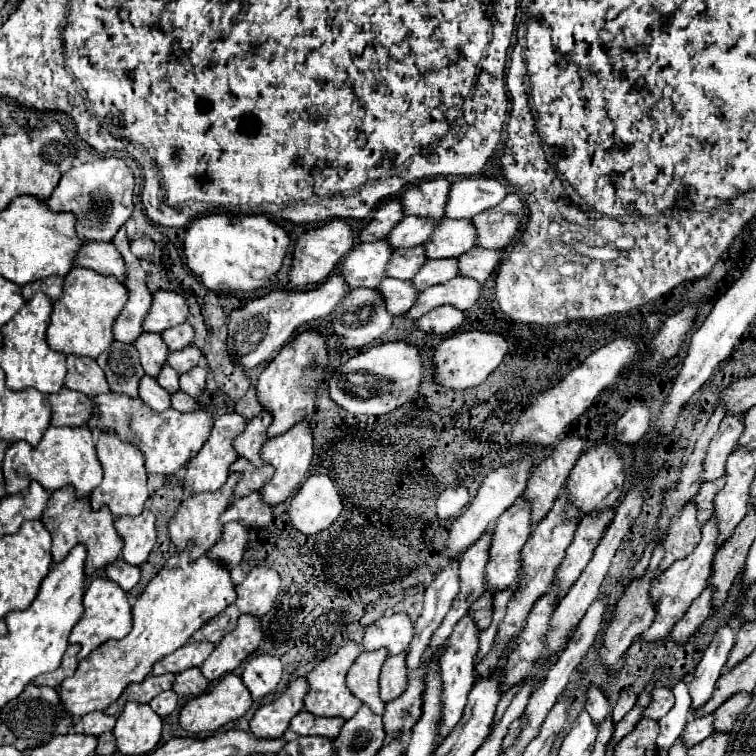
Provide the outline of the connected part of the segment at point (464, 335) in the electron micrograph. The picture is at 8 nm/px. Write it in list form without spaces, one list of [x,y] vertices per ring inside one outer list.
[[[472,330],[472,332],[460,332],[454,334],[446,340],[442,340],[436,346],[434,354],[434,364],[436,364],[436,374],[434,380],[440,382],[446,388],[472,388],[484,382],[496,366],[502,364],[504,356],[510,352],[508,340],[496,332],[482,332],[482,330]]]

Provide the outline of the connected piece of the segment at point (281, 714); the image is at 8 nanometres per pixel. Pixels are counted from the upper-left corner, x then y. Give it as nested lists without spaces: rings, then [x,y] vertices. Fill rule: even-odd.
[[[296,678],[280,698],[256,710],[254,718],[250,720],[250,732],[256,738],[280,738],[290,720],[304,708],[306,692],[306,678]]]

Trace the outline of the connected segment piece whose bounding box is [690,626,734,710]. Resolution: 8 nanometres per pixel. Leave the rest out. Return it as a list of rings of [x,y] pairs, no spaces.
[[[724,626],[714,636],[712,644],[704,652],[700,664],[696,666],[694,680],[690,682],[690,698],[692,698],[692,710],[698,710],[702,704],[706,704],[714,692],[714,684],[722,674],[722,668],[728,660],[728,652],[734,646],[734,632],[730,626]]]

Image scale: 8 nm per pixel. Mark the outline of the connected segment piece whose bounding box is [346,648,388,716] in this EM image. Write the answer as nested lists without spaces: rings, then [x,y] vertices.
[[[386,648],[372,652],[364,650],[346,676],[346,686],[350,688],[350,692],[380,716],[386,710],[386,702],[382,702],[382,698],[378,696],[378,676],[386,658]]]

